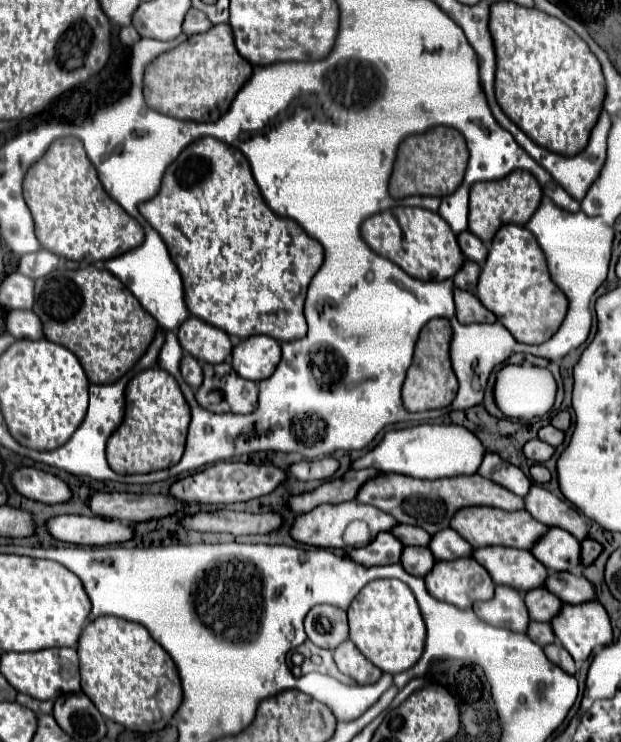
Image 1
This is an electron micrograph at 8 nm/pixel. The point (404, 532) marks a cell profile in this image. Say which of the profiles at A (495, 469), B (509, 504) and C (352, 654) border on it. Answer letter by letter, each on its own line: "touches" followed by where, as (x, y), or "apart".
A: apart
B: touches (416, 526)
C: apart

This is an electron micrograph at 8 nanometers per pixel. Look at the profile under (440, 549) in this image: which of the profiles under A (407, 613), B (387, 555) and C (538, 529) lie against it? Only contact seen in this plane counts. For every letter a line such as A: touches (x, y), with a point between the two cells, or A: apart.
A: apart
B: apart
C: touches (462, 536)

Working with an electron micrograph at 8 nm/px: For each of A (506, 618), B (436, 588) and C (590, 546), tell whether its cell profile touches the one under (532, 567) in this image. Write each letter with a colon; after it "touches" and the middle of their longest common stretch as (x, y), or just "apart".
A: touches (510, 586)
B: touches (484, 568)
C: apart

